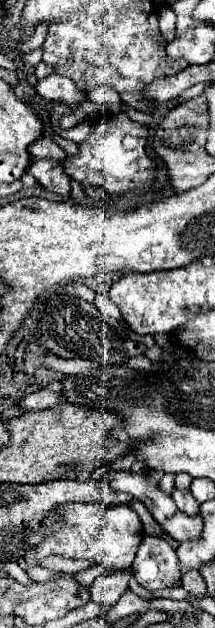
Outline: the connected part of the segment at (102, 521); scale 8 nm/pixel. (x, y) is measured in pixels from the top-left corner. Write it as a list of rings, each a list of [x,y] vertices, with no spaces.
[[[74,502],[74,504],[66,504],[58,514],[60,516],[50,516],[48,524],[44,524],[50,536],[42,544],[38,544],[34,550],[26,552],[24,560],[28,562],[28,566],[38,566],[42,558],[54,556],[54,554],[72,558],[72,560],[86,558],[92,564],[114,568],[114,570],[132,566],[136,550],[144,538],[144,530],[138,514],[130,506],[106,508],[104,504],[98,504],[98,502],[90,502],[90,504]]]

